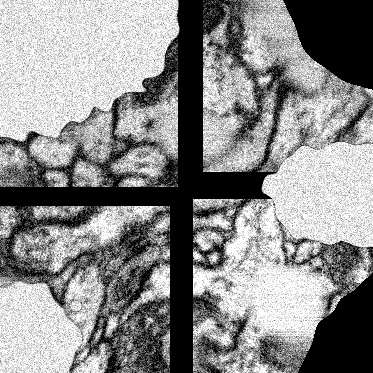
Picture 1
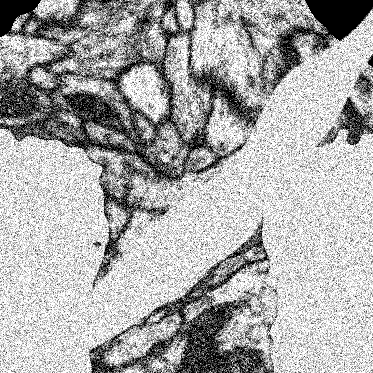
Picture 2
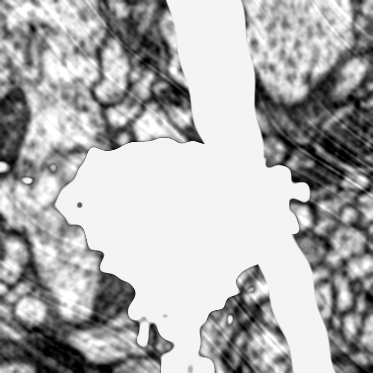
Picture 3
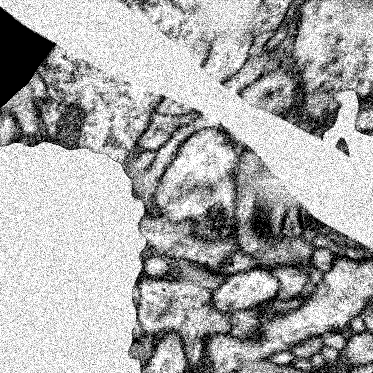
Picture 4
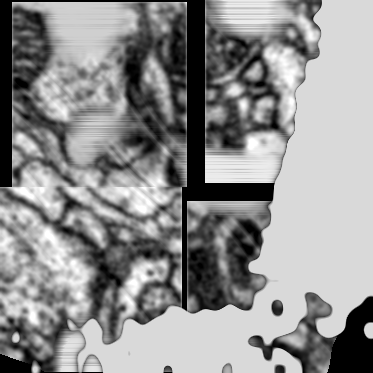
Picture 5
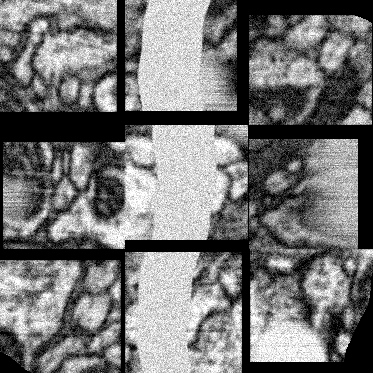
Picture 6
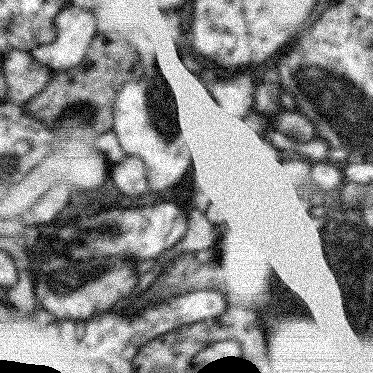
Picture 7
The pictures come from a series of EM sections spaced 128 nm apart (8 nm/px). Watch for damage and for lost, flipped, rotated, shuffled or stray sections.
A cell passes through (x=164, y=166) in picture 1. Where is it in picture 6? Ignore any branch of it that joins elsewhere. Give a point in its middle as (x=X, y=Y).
(x=306, y=33)

